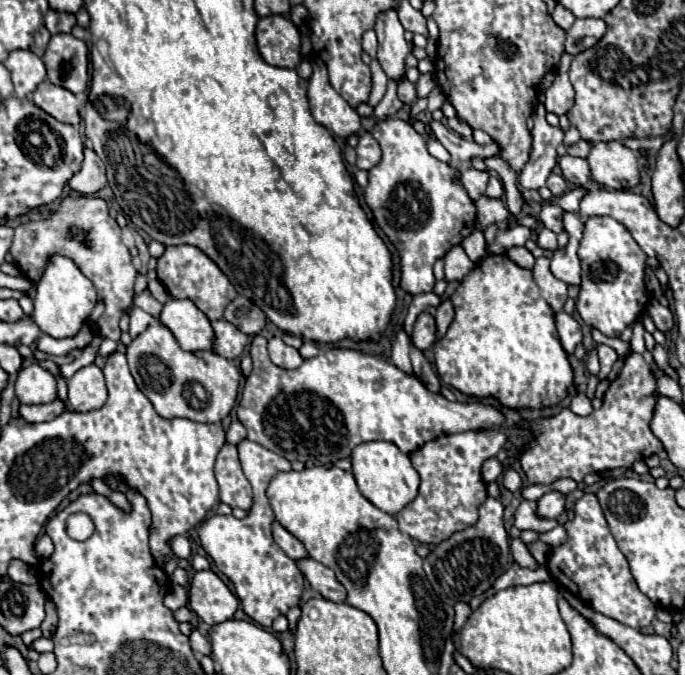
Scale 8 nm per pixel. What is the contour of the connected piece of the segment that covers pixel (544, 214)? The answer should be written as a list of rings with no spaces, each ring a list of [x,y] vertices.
[[[550,203],[550,205],[544,205],[544,207],[542,207],[542,211],[540,211],[538,219],[542,221],[542,225],[544,225],[544,227],[552,229],[554,233],[560,233],[560,231],[564,231],[562,215],[564,215],[564,209],[562,209],[560,205]]]

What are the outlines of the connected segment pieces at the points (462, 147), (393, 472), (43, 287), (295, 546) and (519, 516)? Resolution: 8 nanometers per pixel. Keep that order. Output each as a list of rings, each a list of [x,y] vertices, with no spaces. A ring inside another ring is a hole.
[[[430,121],[430,131],[434,133],[434,137],[452,153],[454,161],[470,161],[472,157],[494,157],[498,155],[498,147],[492,145],[476,145],[474,141],[464,141],[458,133],[450,131],[446,125],[442,125],[440,121]]]
[[[388,441],[360,443],[352,449],[350,461],[352,461],[352,475],[358,483],[360,493],[368,501],[372,501],[378,509],[396,515],[416,497],[420,477],[416,475],[412,463],[408,463],[408,455],[402,453],[394,443]]]
[[[62,255],[52,257],[42,279],[36,283],[36,289],[38,291],[34,299],[34,321],[42,329],[42,333],[56,339],[74,337],[88,321],[98,301],[92,281],[86,275],[82,275],[82,271],[70,259],[64,259]]]
[[[274,521],[274,529],[272,529],[272,533],[274,533],[274,539],[276,539],[276,543],[280,545],[280,549],[282,549],[290,559],[300,561],[300,559],[310,557],[308,551],[306,551],[306,547],[304,547],[292,533],[288,533],[280,523]]]
[[[522,501],[522,505],[518,507],[516,515],[514,515],[514,525],[518,529],[530,529],[530,531],[536,531],[536,533],[546,533],[550,529],[554,529],[558,525],[558,521],[552,521],[552,519],[540,519],[536,515],[536,503],[534,501]]]

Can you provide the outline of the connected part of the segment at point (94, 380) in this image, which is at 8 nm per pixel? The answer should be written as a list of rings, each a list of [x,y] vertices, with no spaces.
[[[86,365],[74,373],[74,377],[68,381],[68,403],[72,411],[94,411],[100,409],[108,399],[106,383],[102,369],[92,365]]]

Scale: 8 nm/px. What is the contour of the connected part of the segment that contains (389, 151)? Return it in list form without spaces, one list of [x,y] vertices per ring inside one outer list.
[[[384,119],[378,121],[372,129],[372,135],[382,147],[382,161],[372,167],[368,173],[368,187],[364,189],[364,199],[374,213],[378,227],[390,237],[390,241],[400,251],[400,265],[402,265],[402,289],[410,295],[428,293],[436,285],[436,277],[432,267],[438,257],[444,257],[454,245],[462,243],[476,227],[476,205],[468,197],[466,189],[460,183],[460,169],[450,167],[448,163],[438,161],[426,149],[428,135],[420,135],[408,121],[402,119]]]

